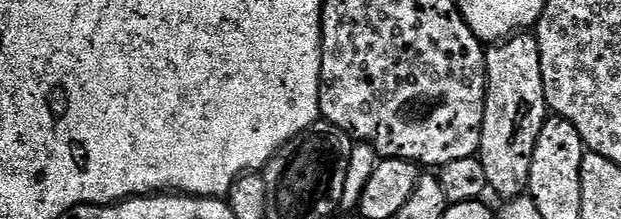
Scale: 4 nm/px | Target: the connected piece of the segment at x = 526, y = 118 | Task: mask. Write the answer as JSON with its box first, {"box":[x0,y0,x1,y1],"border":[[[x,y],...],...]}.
{"box":[479,32,546,200],"border":[[[522,32],[505,39],[504,42],[490,45],[483,54],[483,109],[479,157],[483,164],[483,172],[487,172],[489,190],[497,193],[501,200],[520,198],[528,191],[531,160],[535,144],[541,138],[541,129],[546,117],[543,72],[536,37],[532,33]]]}

